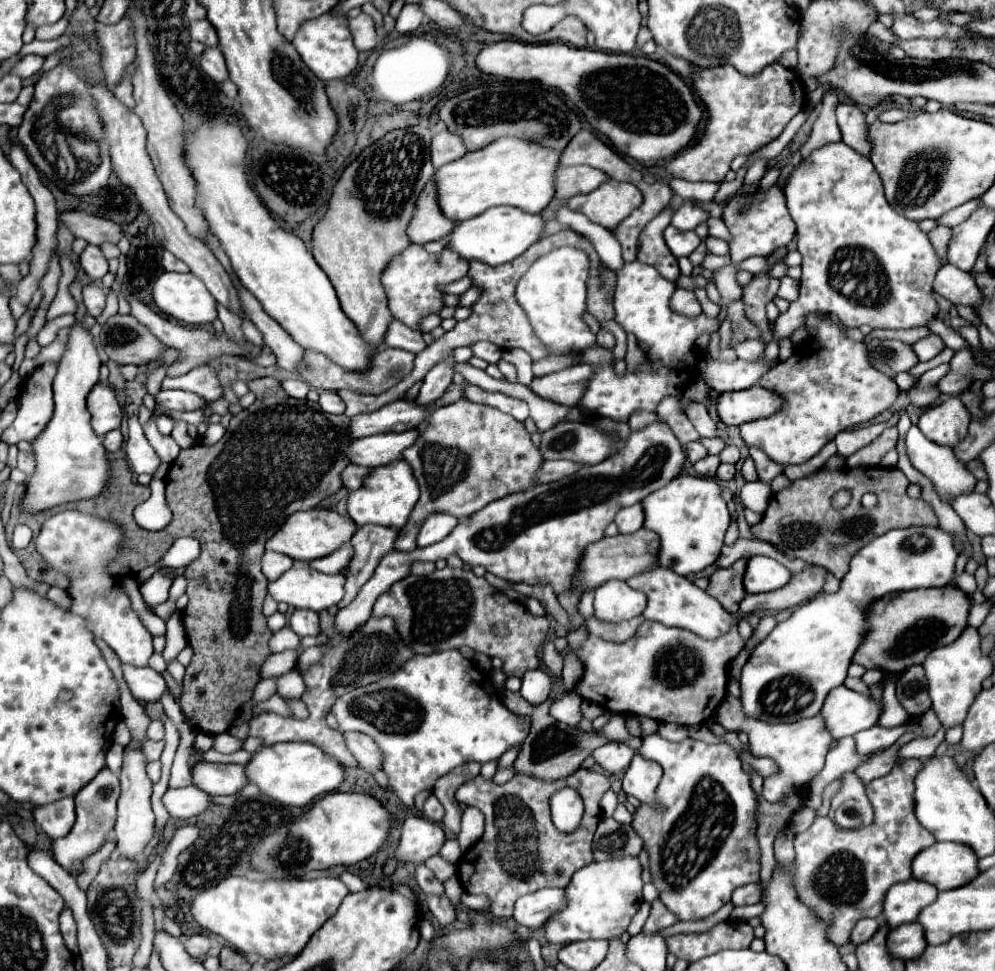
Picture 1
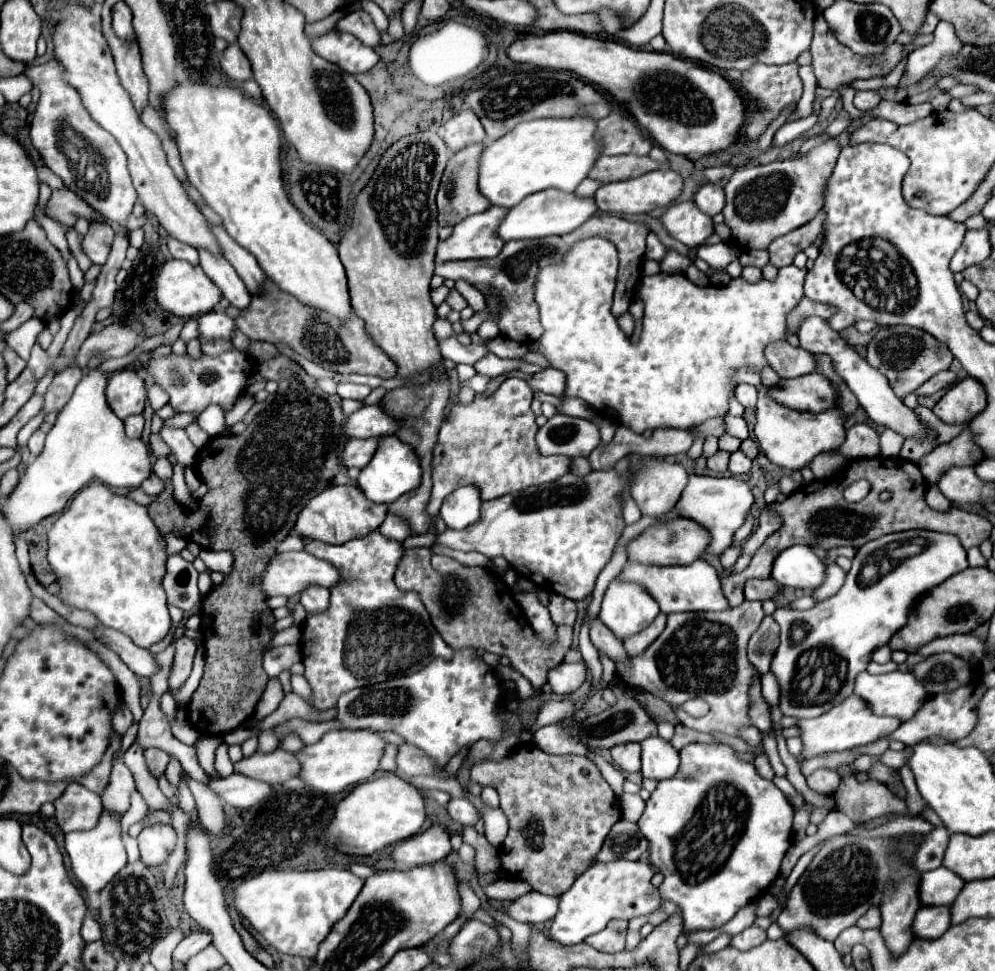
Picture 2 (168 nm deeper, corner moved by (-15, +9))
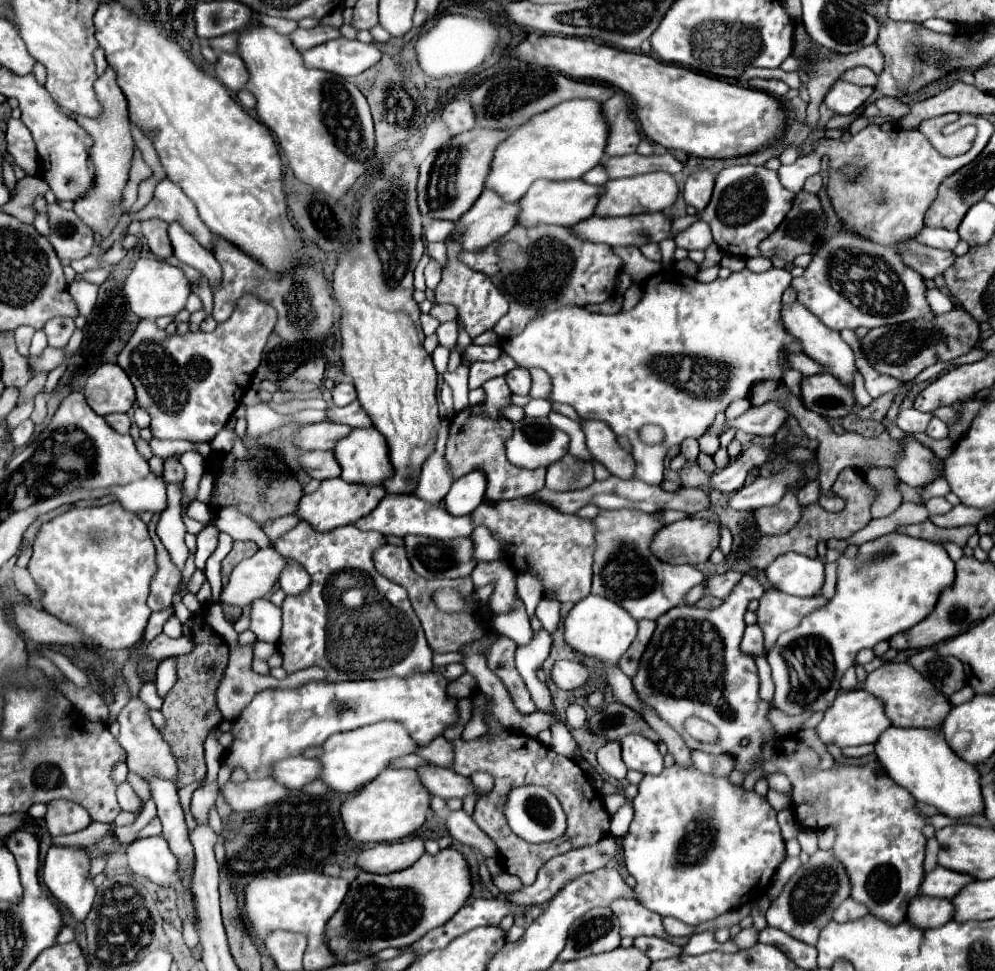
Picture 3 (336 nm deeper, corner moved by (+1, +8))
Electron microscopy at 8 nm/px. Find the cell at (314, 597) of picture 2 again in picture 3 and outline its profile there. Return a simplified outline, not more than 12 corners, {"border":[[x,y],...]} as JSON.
{"border":[[286,559],[280,573],[280,589],[286,595],[304,593],[310,585],[310,575]]}

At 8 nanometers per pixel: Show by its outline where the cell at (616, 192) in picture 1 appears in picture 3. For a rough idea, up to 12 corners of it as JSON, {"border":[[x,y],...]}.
{"border":[[658,171],[608,181],[596,215],[664,211],[678,183]]}

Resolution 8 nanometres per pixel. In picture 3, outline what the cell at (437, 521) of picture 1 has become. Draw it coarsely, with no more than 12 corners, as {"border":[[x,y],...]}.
{"border":[[484,471],[454,481],[444,497],[452,515],[468,515],[486,493]]}

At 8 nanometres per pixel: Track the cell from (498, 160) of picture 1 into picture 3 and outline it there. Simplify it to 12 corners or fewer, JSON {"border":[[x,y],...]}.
{"border":[[564,101],[498,145],[486,187],[518,201],[536,179],[602,161],[602,103]]}

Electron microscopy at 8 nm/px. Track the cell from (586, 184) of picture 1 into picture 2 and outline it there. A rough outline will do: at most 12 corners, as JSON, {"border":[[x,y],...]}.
{"border":[[600,156],[588,178],[608,184],[662,166],[648,156]]}

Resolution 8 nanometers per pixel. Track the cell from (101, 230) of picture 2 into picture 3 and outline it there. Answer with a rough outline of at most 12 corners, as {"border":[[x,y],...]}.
{"border":[[50,203],[48,241],[62,261],[92,253],[94,233]]}

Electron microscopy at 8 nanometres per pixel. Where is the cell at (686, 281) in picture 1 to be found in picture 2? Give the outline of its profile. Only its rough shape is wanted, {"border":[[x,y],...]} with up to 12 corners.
{"border":[[668,250],[660,262],[664,272],[682,272],[690,264],[690,258]]}

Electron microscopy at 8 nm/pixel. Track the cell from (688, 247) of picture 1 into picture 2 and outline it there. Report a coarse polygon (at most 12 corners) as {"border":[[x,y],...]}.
{"border":[[694,202],[670,206],[660,222],[688,248],[714,232]]}

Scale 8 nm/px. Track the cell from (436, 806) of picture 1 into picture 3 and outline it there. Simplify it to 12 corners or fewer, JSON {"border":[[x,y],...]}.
{"border":[[462,809],[446,825],[452,839],[498,855],[496,843]]}

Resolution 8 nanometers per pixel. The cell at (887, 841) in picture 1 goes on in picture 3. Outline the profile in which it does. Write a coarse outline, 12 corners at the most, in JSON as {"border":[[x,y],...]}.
{"border":[[816,851],[766,921],[816,945],[850,897],[844,867]]}

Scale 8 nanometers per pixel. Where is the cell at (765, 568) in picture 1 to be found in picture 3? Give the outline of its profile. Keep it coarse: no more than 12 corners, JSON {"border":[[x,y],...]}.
{"border":[[784,553],[768,565],[772,587],[816,597],[824,561]]}

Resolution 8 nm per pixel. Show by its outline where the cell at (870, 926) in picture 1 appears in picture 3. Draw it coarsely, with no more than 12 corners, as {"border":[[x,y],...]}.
{"border":[[850,897],[834,911],[834,921],[844,923],[860,919],[868,907]]}

